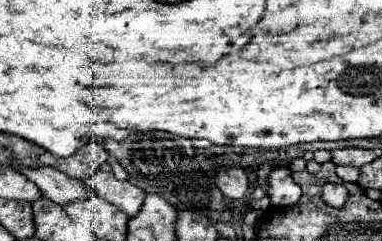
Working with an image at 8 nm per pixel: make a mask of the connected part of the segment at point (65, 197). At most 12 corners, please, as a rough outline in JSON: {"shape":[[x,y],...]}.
{"shape":[[17,166],[45,198],[59,206],[87,200],[95,192],[85,180],[49,166]]}

